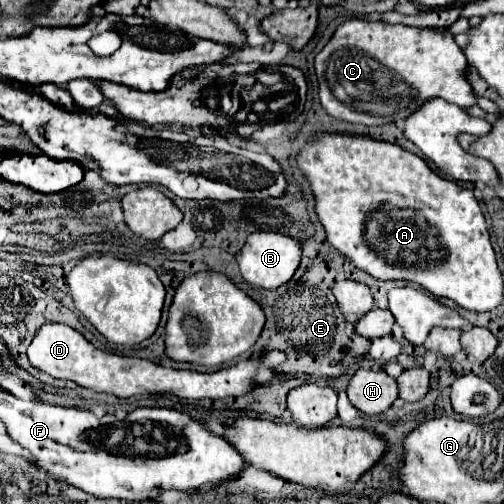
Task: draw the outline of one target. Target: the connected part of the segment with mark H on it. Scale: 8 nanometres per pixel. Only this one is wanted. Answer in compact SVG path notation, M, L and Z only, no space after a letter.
M357 369L347 385L347 397L365 415L387 411L397 399L397 383L385 371Z

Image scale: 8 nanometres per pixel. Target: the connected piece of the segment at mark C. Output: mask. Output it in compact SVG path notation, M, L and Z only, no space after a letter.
M459 17L447 33L363 19L341 23L329 43L315 55L323 109L349 123L383 125L405 119L425 97L441 97L461 109L475 105L473 89L465 79L467 59L453 41L453 35L463 31L469 31L467 17Z

